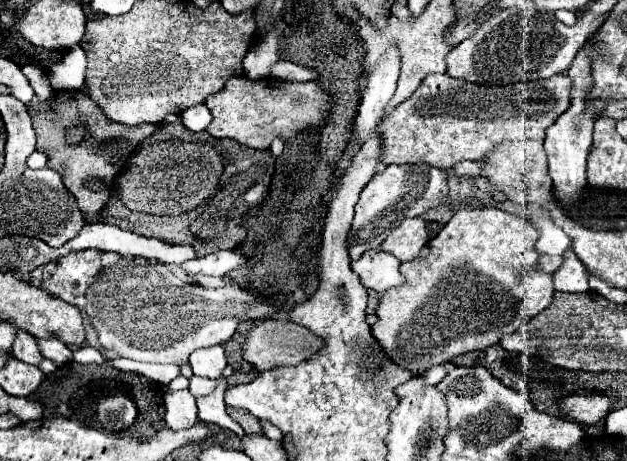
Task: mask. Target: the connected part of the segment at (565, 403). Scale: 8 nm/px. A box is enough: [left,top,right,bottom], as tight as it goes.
[561,394,611,426]

